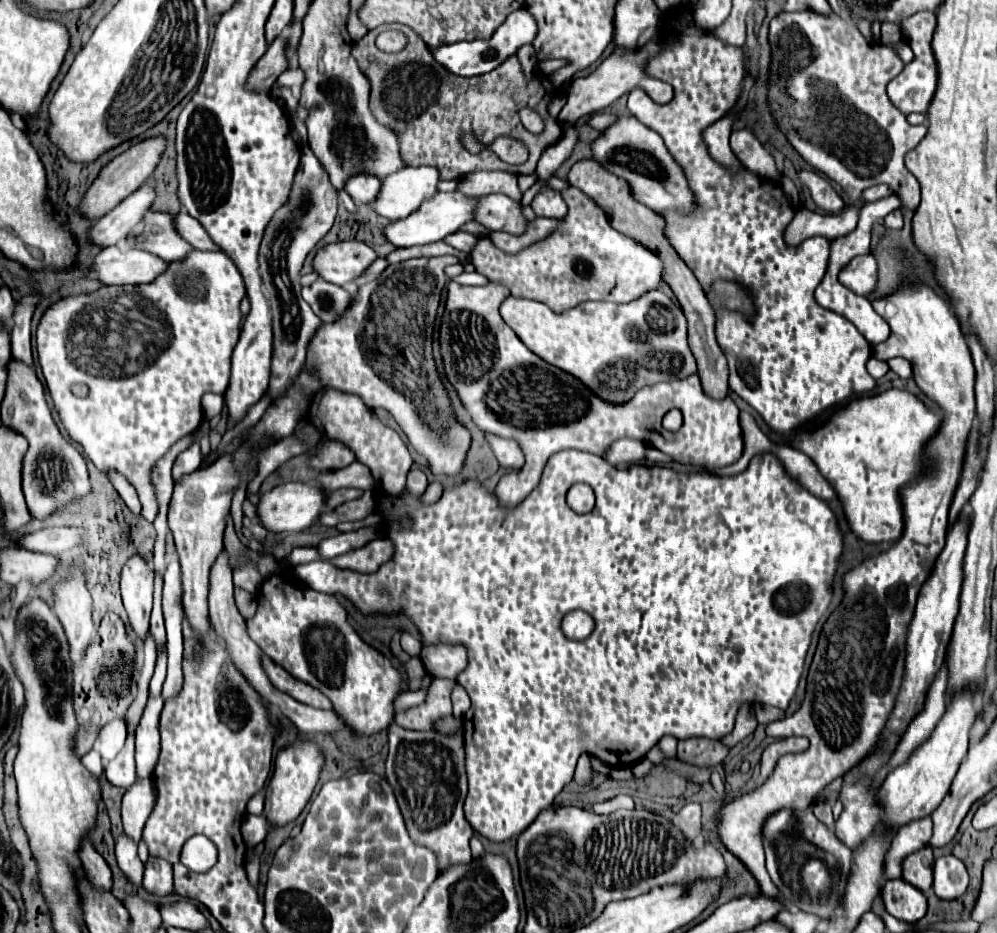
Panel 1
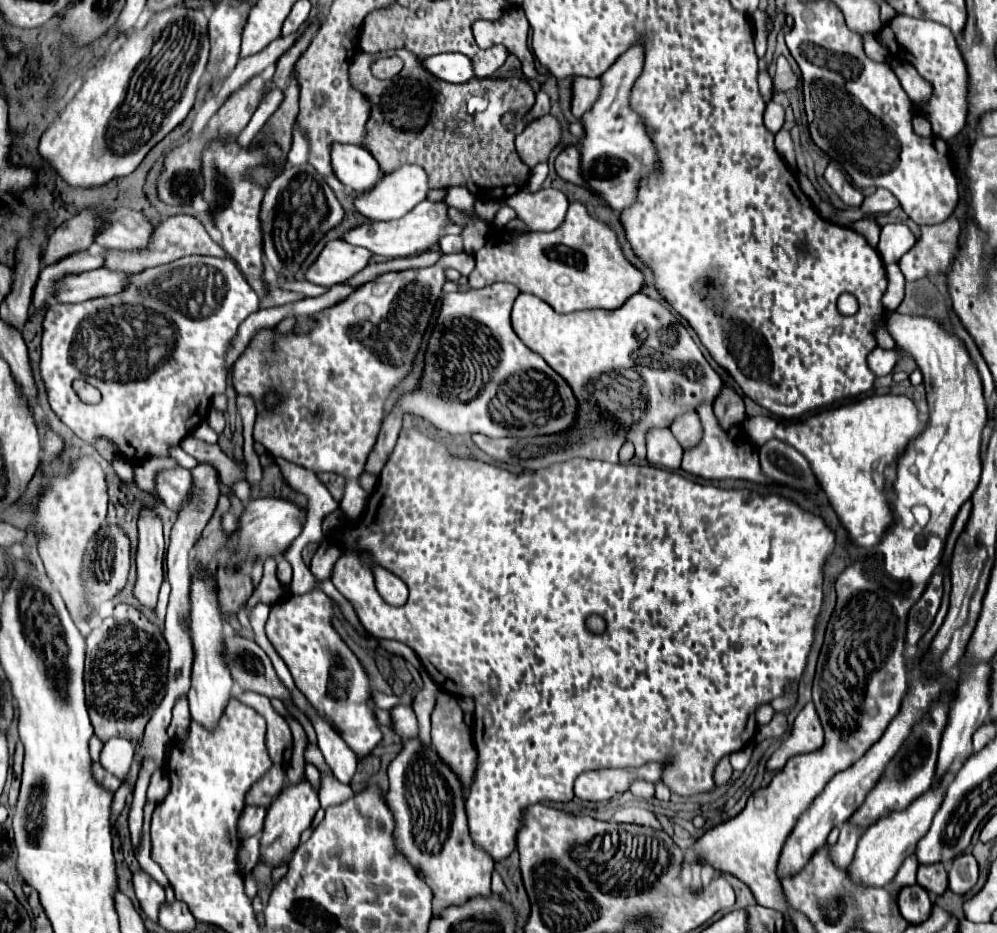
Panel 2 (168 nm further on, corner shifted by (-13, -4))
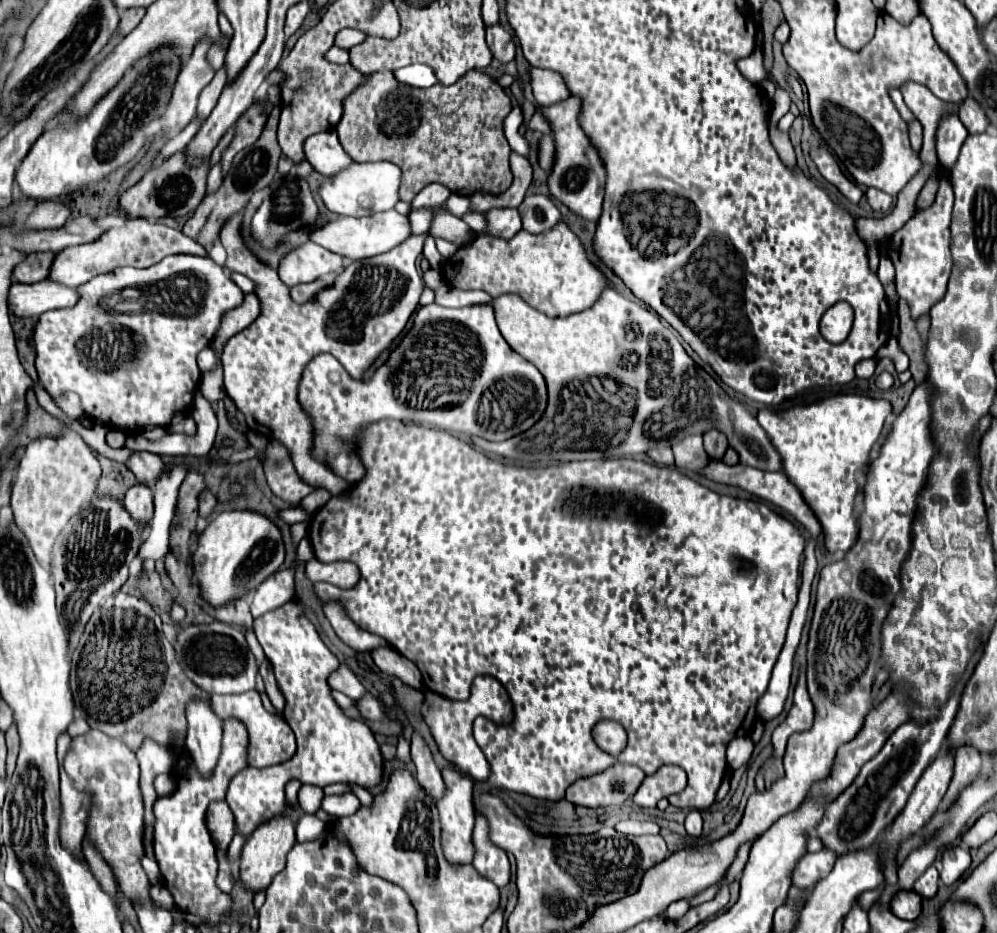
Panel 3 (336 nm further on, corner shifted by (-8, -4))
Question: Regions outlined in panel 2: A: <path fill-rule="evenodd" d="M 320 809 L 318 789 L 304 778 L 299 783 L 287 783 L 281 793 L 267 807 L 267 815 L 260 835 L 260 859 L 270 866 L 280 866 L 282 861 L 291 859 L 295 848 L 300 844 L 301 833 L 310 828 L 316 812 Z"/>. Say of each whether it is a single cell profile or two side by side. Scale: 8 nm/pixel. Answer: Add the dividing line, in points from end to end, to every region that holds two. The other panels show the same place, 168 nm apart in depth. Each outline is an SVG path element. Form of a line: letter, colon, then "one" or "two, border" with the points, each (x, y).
A: one

